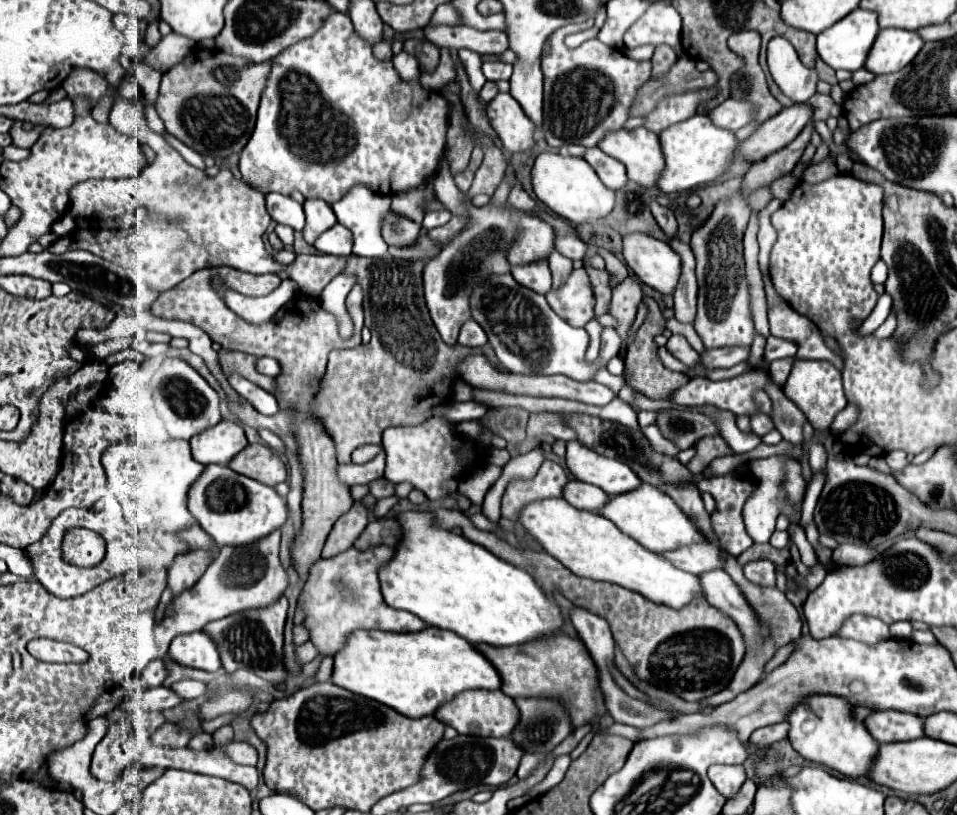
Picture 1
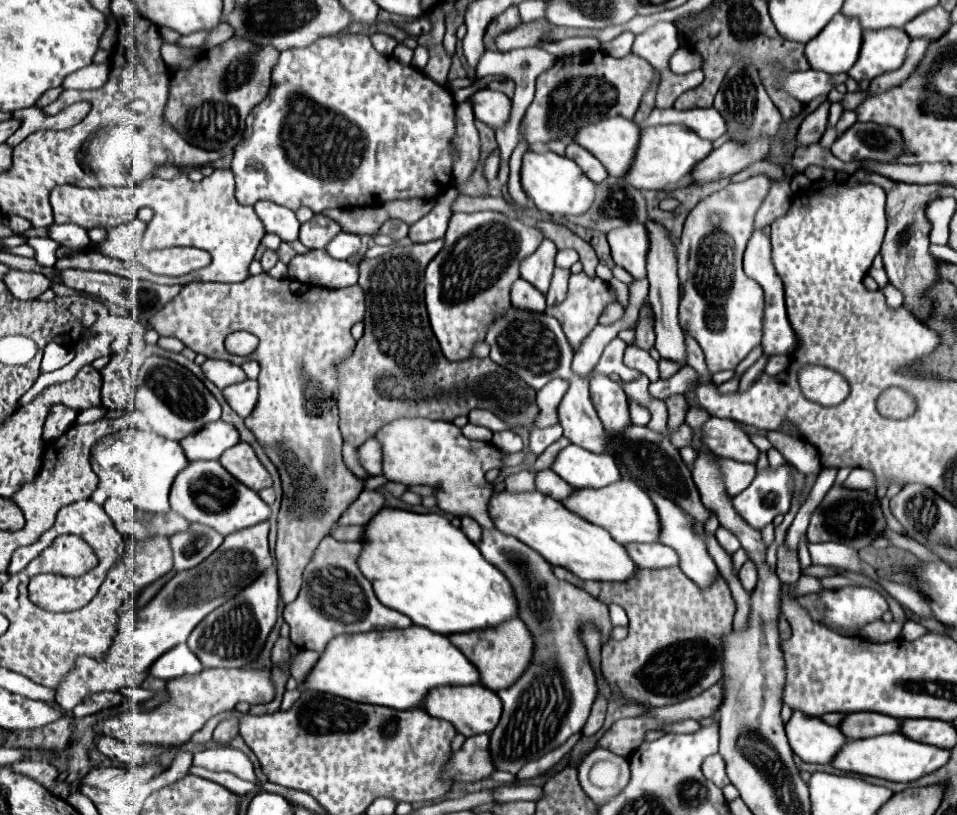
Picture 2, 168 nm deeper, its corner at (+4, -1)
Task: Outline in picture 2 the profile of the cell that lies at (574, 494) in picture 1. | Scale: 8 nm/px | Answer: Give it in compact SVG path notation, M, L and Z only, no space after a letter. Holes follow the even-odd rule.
M552 470L536 472L536 490L554 500L564 500L568 494L572 494L572 486L560 480L560 476L556 476Z

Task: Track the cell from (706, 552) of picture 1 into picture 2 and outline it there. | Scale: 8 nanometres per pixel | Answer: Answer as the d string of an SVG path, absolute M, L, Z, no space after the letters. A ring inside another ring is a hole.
M626 544L628 556L640 568L668 568L678 564L678 554L664 544Z

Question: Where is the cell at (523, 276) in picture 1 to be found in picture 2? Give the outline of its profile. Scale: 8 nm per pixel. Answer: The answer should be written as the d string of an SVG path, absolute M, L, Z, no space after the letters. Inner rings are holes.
M516 280L512 286L512 306L514 308L524 308L530 312L544 312L546 310L546 298L542 292L532 288L526 280Z

